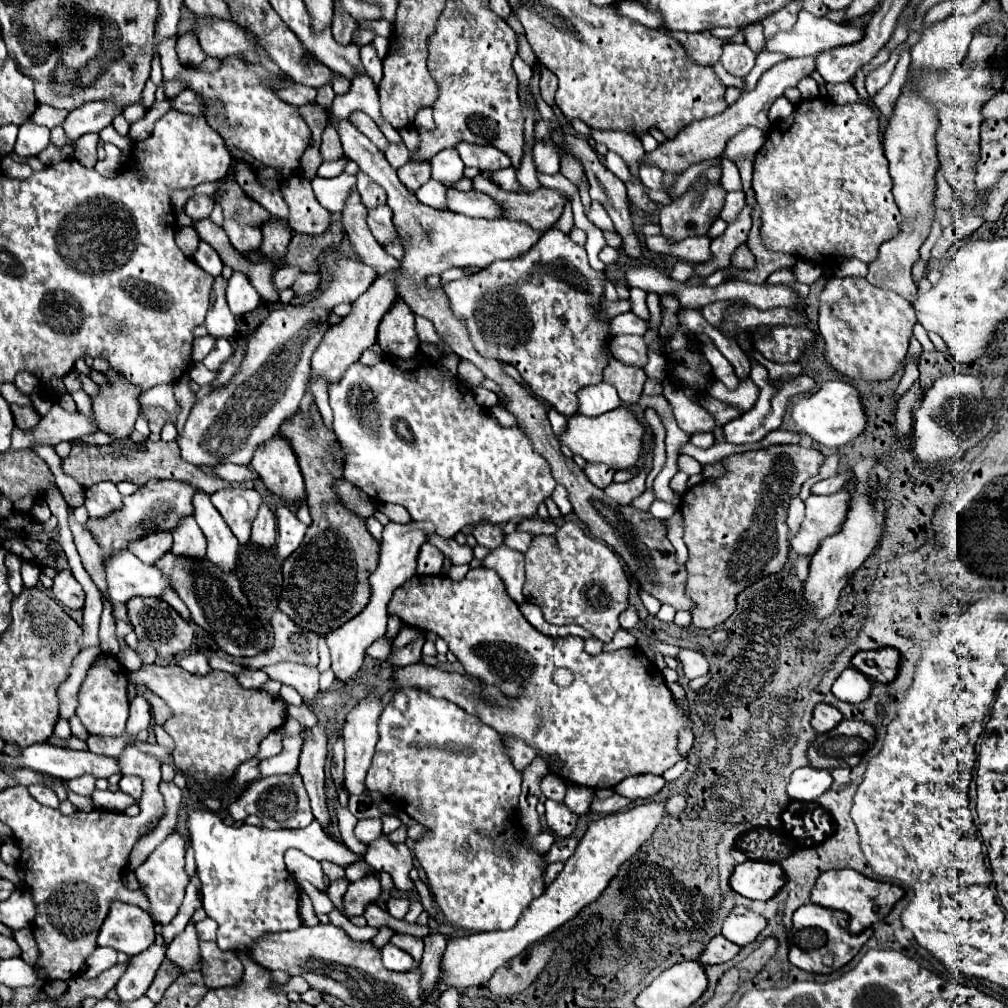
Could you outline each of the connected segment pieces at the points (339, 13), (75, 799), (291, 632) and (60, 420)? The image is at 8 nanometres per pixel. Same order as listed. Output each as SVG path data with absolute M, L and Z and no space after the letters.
M335 6L335 18L333 18L333 38L337 40L337 44L347 46L353 40L353 32L357 30L357 22L343 10Z
M64 782L65 789L67 791L68 800L76 806L79 811L90 812L94 809L93 801L90 797L80 796L72 791L70 791L67 787L67 782Z
M275 612L271 616L274 631L274 643L269 653L261 653L254 657L244 658L241 665L246 668L260 669L280 662L303 662L317 664L317 640L315 632L305 632L297 628L283 612Z
M55 404L47 416L41 418L41 422L37 424L37 428L33 432L23 432L21 428L13 430L13 442L11 448L13 450L21 450L21 448L31 448L35 444L59 444L63 440L77 440L79 436L87 436L87 434L95 434L99 432L99 422L95 418L95 414L85 416L83 412L75 410L75 412L65 412L59 404Z

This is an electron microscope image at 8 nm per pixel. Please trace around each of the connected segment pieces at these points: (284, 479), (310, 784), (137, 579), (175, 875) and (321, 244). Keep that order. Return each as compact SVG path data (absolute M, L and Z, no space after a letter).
M275 432L267 442L261 442L255 448L251 468L259 474L263 486L275 496L287 502L295 502L305 496L297 454L281 432Z
M319 720L313 728L309 728L311 736L303 742L303 752L299 760L299 774L303 778L305 790L311 798L311 808L315 820L327 828L331 822L331 814L327 810L327 798L325 798L325 760L327 760L327 732L325 724Z
M129 550L115 552L103 560L107 576L109 600L127 602L133 596L161 596L165 588L171 588L169 580L153 566L143 564Z
M173 832L135 870L137 880L141 882L141 888L147 894L149 902L151 902L151 910L155 914L157 924L167 924L169 920L173 920L173 916L177 914L177 910L179 910L179 906L183 902L185 886L189 884L189 878L187 878L183 866L185 866L185 842L177 832Z
M333 222L321 236L295 234L287 246L287 256L283 264L297 266L301 268L301 272L319 272L321 254L327 248L337 248L341 238L343 238L343 228L339 222Z

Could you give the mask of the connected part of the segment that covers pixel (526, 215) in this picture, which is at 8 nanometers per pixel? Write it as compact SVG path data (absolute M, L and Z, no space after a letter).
M477 176L473 180L473 186L479 186L485 194L495 200L495 204L503 210L503 218L525 222L539 234L549 230L559 220L567 202L567 198L547 188L541 188L533 194L505 192L485 176Z

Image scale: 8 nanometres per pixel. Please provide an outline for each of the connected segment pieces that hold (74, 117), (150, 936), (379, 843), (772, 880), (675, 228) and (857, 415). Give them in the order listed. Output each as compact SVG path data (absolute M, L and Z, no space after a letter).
M113 100L89 102L89 104L83 104L81 108L75 108L69 112L63 128L69 138L77 140L79 136L83 136L87 132L101 132L105 126L109 126L113 122L113 118L117 114L121 114L121 108L117 104L113 104Z
M115 904L105 918L97 944L111 946L127 956L147 950L155 942L153 920L147 912L129 904Z
M381 834L377 840L367 844L363 860L377 872L389 872L397 890L415 890L409 870L413 868L413 854L407 844L393 844Z
M747 860L733 870L731 888L751 900L769 900L785 884L779 864Z
M721 182L691 184L691 188L681 198L671 200L667 206L661 208L661 214L659 214L661 216L661 234L665 238L673 238L673 240L683 240L689 236L707 236L711 224L721 216L725 196L727 196L727 190L721 186Z
M831 380L831 382L823 382L823 386L815 394L801 396L793 404L791 422L795 424L799 434L813 438L817 444L827 448L839 448L853 442L857 434L865 430L867 418L859 400L859 392L843 380Z

